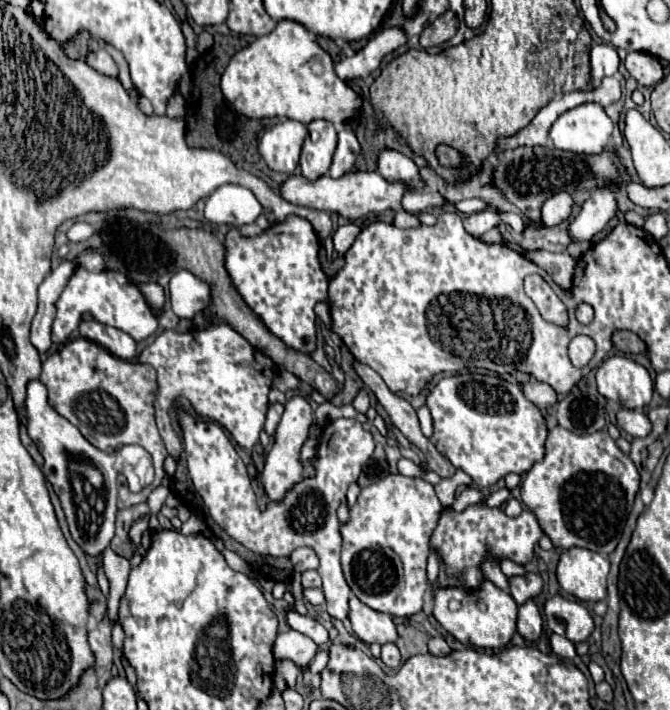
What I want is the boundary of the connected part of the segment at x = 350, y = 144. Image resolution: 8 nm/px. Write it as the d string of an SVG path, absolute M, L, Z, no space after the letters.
M350 128L340 131L338 147L336 147L336 153L332 159L332 167L330 167L330 175L342 177L344 173L348 173L354 167L358 153L360 153L360 143L358 143L355 133Z

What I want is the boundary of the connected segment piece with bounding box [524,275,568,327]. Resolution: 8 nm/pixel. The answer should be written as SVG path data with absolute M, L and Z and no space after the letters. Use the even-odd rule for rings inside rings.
M528 275L524 279L524 289L526 289L526 295L536 303L540 315L546 321L558 327L568 325L568 311L564 303L556 297L556 293L550 289L550 285L540 275Z

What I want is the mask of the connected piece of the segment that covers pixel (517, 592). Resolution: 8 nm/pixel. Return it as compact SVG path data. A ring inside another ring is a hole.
M528 573L524 577L510 577L510 595L518 605L538 597L542 593L542 577Z

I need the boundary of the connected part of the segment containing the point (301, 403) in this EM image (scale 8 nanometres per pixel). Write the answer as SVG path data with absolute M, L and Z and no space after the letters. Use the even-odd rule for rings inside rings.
M294 395L292 399L286 401L284 405L284 413L282 413L282 421L276 429L276 435L274 435L274 447L270 449L268 457L266 457L266 465L264 465L264 489L268 493L270 499L274 501L280 501L284 497L284 493L298 481L302 481L304 477L312 475L312 467L304 467L302 461L300 461L300 447L302 443L306 441L308 437L308 429L312 425L312 407L308 403L306 397L302 395Z

